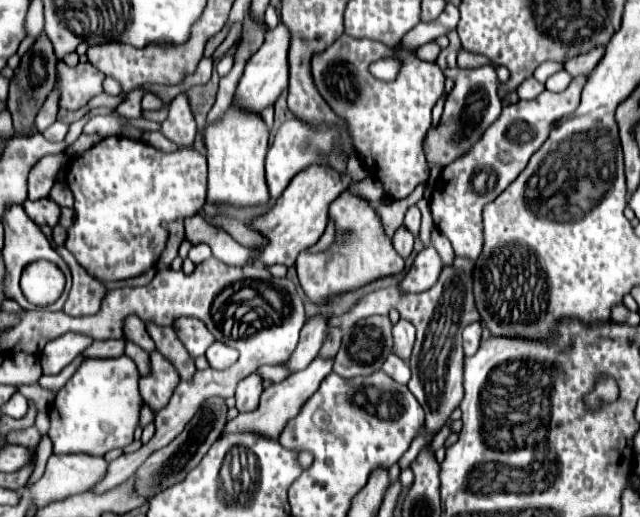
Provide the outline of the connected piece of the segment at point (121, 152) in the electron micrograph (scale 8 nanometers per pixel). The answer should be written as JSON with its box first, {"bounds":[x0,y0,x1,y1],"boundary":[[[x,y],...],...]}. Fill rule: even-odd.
{"bounds":[65,135,207,279],"boundary":[[[113,135],[101,139],[101,143],[71,159],[65,181],[75,195],[75,221],[67,229],[65,247],[87,269],[87,273],[97,279],[131,279],[155,267],[167,245],[169,223],[189,219],[197,215],[197,211],[205,205],[207,159],[193,149],[161,153],[143,141]]]}

